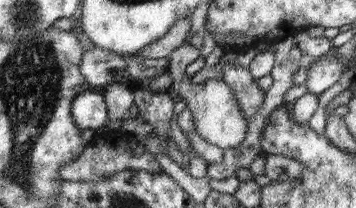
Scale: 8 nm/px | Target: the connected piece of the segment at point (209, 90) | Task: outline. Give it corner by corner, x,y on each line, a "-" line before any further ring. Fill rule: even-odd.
184,43
170,54
168,73
173,78
173,90
179,94
182,100
185,100
187,107
192,111
195,132
206,138
210,143
227,150
227,148
237,146
243,142
247,134
248,119
239,106
235,93
223,79
209,79
198,85
191,83
191,77
187,76
185,70
199,56
200,50
191,43

